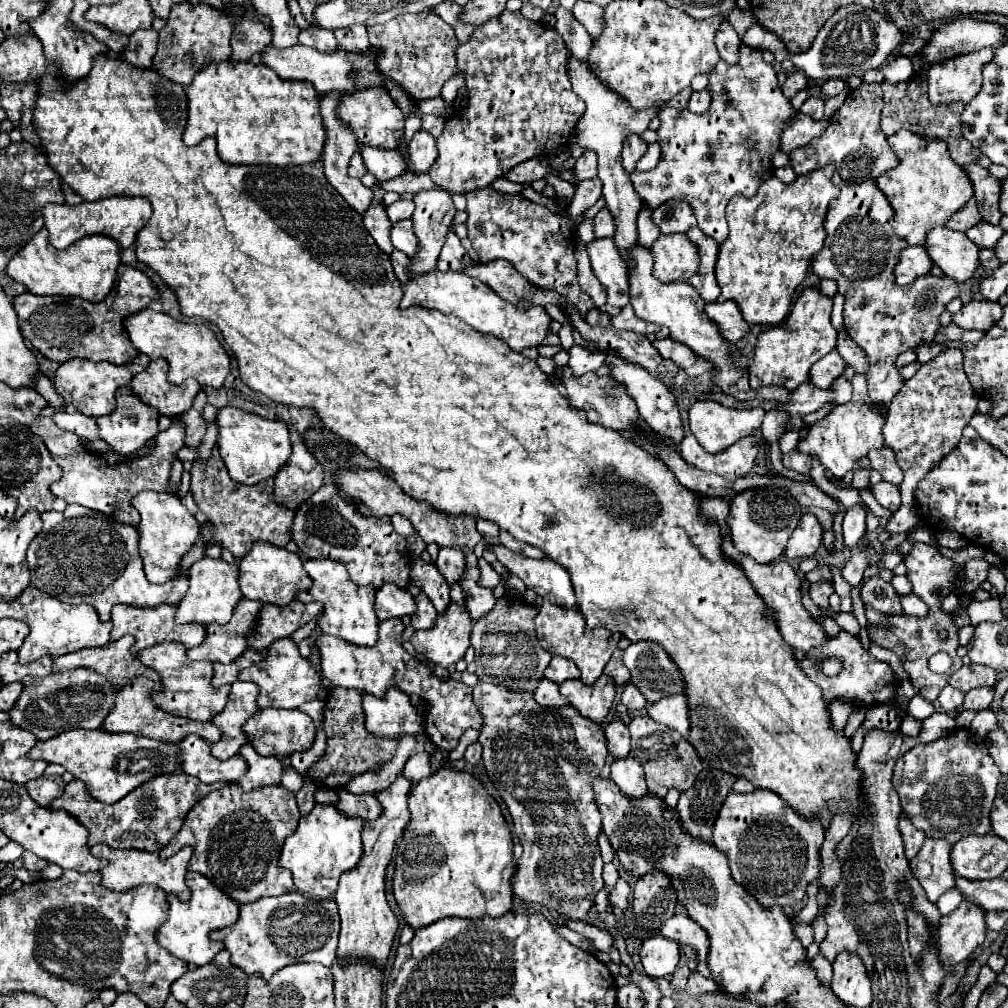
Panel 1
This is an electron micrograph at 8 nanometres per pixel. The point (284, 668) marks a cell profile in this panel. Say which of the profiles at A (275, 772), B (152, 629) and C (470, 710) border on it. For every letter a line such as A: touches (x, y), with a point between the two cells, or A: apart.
A: apart
B: apart
C: touches (320, 673)

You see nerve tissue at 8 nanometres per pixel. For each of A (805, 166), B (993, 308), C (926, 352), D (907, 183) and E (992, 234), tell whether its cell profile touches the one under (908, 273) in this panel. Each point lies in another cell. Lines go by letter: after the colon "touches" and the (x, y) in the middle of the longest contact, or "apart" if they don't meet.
A: touches (894, 274)
B: apart
C: apart
D: touches (915, 245)
E: apart

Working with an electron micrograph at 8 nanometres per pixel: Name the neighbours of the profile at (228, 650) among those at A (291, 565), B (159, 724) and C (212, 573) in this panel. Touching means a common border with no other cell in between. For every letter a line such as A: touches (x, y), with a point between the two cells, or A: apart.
A: touches (253, 599)
B: apart
C: touches (229, 619)

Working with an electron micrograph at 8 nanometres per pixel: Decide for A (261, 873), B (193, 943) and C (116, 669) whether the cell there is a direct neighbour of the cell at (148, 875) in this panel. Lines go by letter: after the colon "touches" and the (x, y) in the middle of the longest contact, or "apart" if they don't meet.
A: touches (177, 852)
B: touches (189, 890)
C: apart

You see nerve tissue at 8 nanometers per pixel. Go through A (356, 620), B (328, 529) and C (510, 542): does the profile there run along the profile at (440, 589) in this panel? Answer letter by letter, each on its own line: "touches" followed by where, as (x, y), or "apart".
A: apart
B: touches (409, 571)
C: apart

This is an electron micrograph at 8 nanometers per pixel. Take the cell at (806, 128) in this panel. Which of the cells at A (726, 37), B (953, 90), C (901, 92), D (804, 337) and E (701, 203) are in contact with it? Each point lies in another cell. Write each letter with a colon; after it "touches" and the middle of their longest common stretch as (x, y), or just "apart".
A: apart
B: apart
C: apart
D: apart
E: touches (784, 128)

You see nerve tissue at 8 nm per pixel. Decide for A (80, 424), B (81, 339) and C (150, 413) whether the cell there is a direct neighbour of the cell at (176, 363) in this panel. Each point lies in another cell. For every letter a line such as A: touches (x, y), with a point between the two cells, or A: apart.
A: apart
B: touches (127, 332)
C: apart

